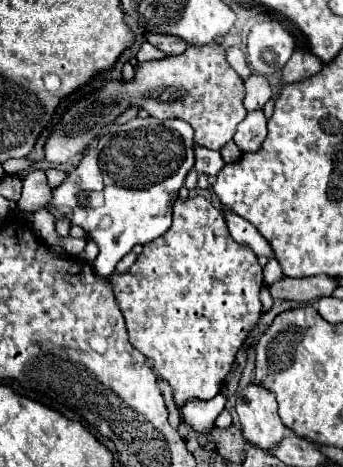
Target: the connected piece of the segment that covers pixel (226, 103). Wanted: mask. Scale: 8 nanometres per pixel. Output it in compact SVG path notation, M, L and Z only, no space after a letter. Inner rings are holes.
M190 46L180 56L140 62L134 66L134 70L136 74L132 80L106 78L100 88L86 92L64 110L56 122L56 132L52 128L50 136L46 138L46 162L66 164L72 156L84 152L96 138L110 132L110 126L120 118L120 114L124 114L124 110L128 110L128 106L146 110L150 116L160 120L182 118L190 122L196 144L210 150L220 150L226 142L230 142L236 126L248 114L244 108L244 82L226 62L222 46Z

